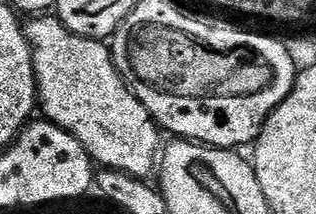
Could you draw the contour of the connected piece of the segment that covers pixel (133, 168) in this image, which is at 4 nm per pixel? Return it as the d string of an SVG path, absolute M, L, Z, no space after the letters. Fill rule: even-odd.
M55 16L32 17L26 23L25 33L27 43L31 46L31 64L35 69L35 89L41 114L43 110L42 117L72 134L85 148L96 167L116 170L133 178L150 179L161 154L161 131L151 119L151 113L141 104L141 100L137 100L137 96L133 96L131 89L124 84L123 77L117 72L111 58L108 43L97 38L72 34Z

